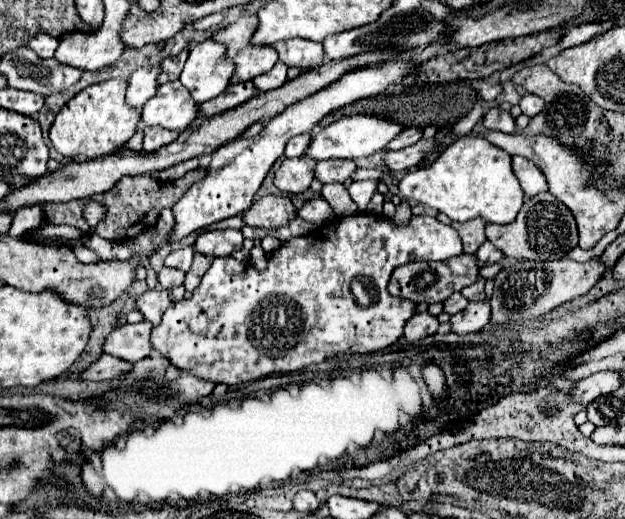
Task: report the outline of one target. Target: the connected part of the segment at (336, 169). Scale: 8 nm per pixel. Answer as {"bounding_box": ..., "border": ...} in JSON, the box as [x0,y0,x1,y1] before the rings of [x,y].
{"bounding_box":[315,160,357,184],"border":[[[321,160],[315,168],[315,178],[321,184],[345,182],[357,170],[353,160]]]}

